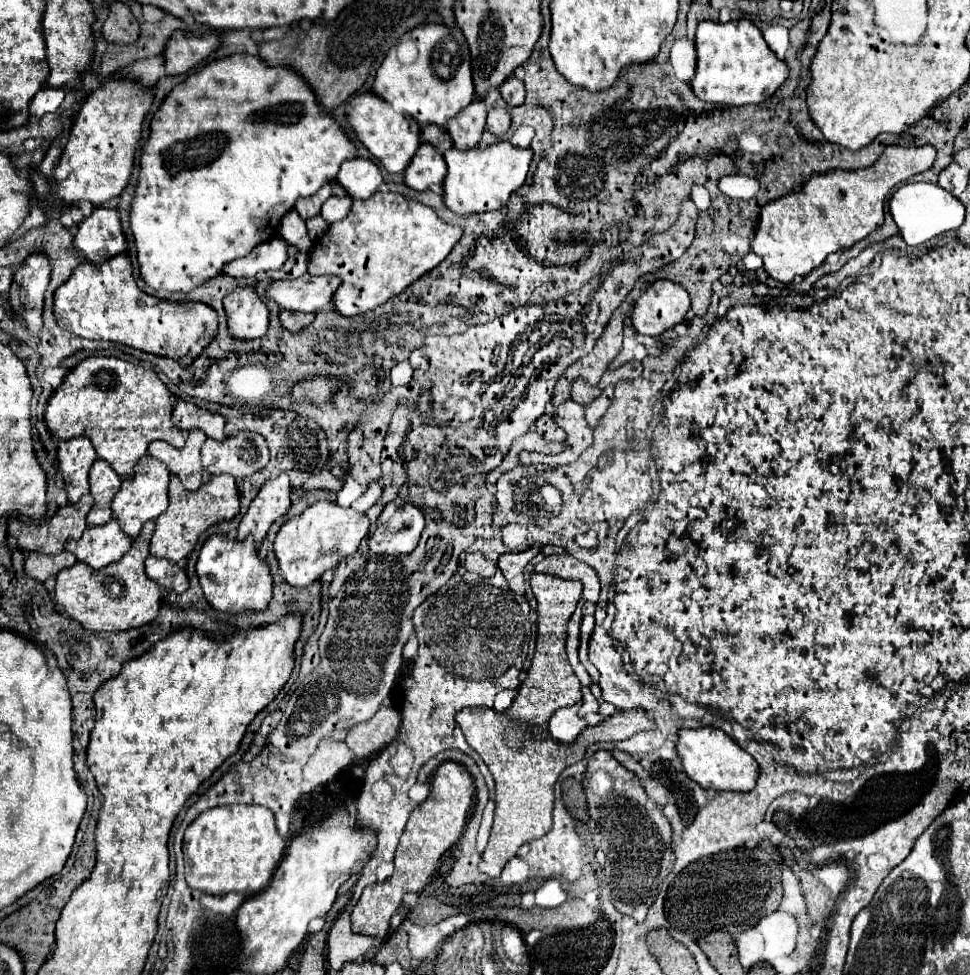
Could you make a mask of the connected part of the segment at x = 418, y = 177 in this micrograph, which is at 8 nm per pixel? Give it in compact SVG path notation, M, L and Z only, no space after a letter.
M421 144L405 168L405 184L411 190L423 192L431 184L441 184L447 176L447 164L437 150L429 144Z

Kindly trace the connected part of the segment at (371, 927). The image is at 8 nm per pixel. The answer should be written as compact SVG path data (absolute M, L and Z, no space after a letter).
M443 762L431 778L431 794L423 804L419 804L407 820L407 828L395 850L395 872L385 882L371 884L363 890L357 906L351 912L351 924L355 934L367 934L375 938L385 938L389 934L389 920L401 906L407 892L421 892L431 874L437 868L439 858L461 838L467 812L471 808L475 794L475 784L465 766L457 762Z

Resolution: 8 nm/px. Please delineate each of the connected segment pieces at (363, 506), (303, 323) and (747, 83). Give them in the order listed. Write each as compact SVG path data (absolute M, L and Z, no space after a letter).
M371 482L371 484L367 486L367 490L363 492L363 496L353 504L353 508L359 510L359 512L367 512L367 510L381 498L381 494L383 494L381 482Z
M281 310L279 312L279 322L281 326L285 326L285 330L289 332L299 332L303 328L307 328L313 322L315 314L303 314L303 312L289 312L289 310Z
M747 18L731 20L727 24L711 20L701 22L695 34L695 50L697 70L691 88L705 102L727 106L761 104L775 94L789 74L787 64L775 56L759 28Z

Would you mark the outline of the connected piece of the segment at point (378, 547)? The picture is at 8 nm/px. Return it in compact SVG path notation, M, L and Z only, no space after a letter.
M397 498L385 504L379 514L377 530L369 538L369 550L375 554L411 554L417 548L423 526L423 514L413 504Z

